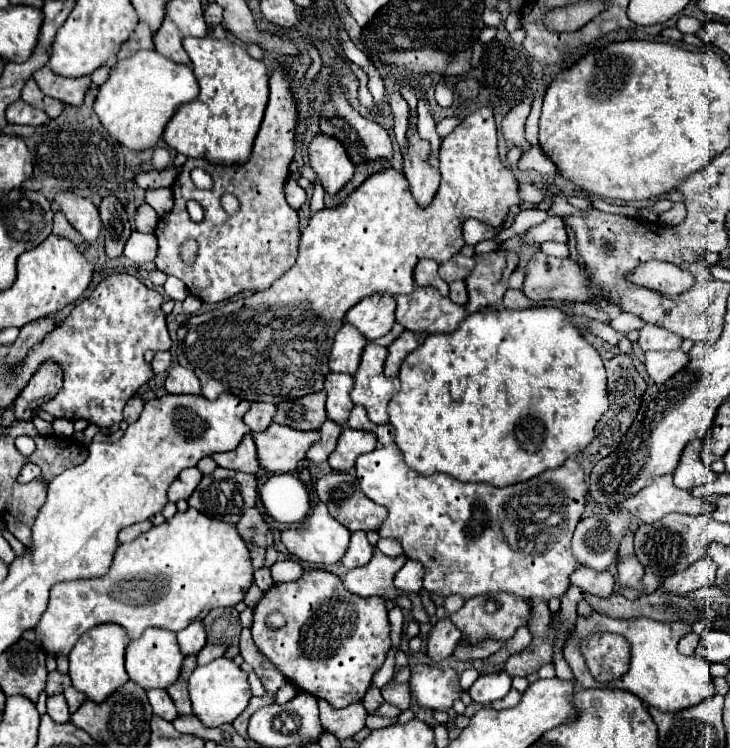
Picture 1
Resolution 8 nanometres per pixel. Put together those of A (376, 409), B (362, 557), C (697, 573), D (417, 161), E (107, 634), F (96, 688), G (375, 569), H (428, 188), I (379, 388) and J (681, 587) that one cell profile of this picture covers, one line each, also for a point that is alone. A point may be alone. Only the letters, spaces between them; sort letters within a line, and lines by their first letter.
A I
B
C J
D H
E F
G

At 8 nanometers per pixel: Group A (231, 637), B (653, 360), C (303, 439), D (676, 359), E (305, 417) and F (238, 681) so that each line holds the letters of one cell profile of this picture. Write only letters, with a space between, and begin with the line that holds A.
A
B D
C
E
F

